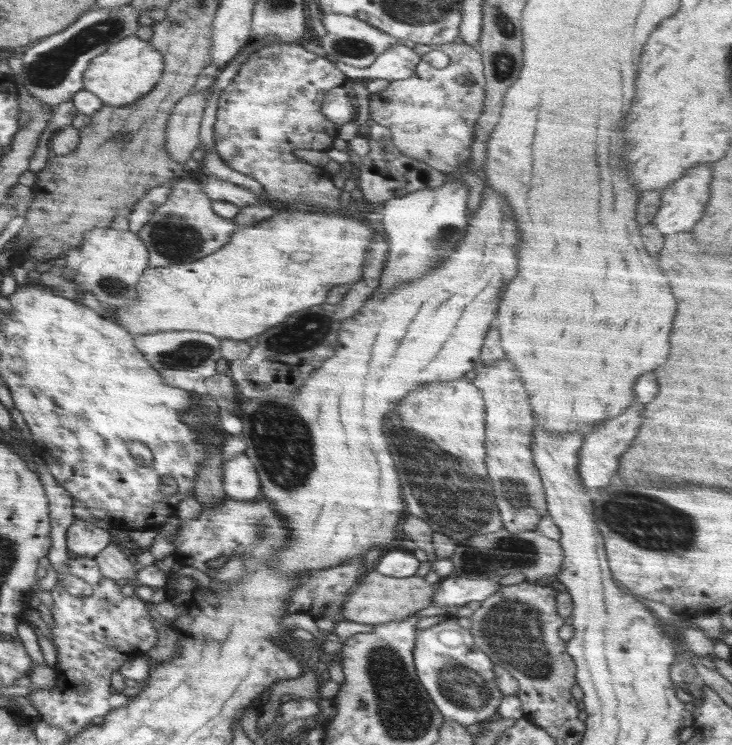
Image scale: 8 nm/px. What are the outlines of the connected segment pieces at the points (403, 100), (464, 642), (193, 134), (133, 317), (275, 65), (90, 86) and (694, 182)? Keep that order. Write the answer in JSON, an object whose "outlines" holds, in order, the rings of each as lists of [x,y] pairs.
{"outlines":[[[[454,42],[439,45],[437,48],[450,58],[445,68],[436,68],[421,60],[412,77],[390,82],[384,91],[369,96],[369,114],[376,123],[390,129],[391,142],[402,154],[429,164],[440,172],[454,175],[459,173],[458,166],[471,156],[474,128],[486,100],[486,81],[483,74],[482,55],[477,48],[466,43]]],[[[446,619],[430,628],[418,630],[413,650],[416,674],[432,703],[445,718],[456,723],[485,724],[497,718],[504,694],[498,688],[493,662],[475,645],[465,622]]],[[[205,89],[184,96],[174,105],[169,116],[166,152],[174,162],[183,166],[201,142],[199,132],[209,92]]],[[[300,210],[277,212],[268,220],[254,224],[252,228],[236,230],[230,236],[228,244],[224,244],[218,252],[208,254],[208,258],[166,268],[148,267],[138,282],[136,300],[130,306],[112,310],[114,322],[124,322],[124,328],[132,334],[200,330],[232,341],[250,339],[256,334],[262,334],[270,326],[284,322],[292,312],[325,303],[326,294],[334,286],[357,284],[363,278],[362,266],[370,252],[372,240],[376,240],[376,234],[376,224],[372,224],[372,220],[366,220],[366,216],[356,218],[336,212]]],[[[280,43],[254,50],[245,62],[240,64],[238,74],[221,92],[217,102],[214,124],[214,149],[230,168],[260,181],[264,196],[268,200],[282,202],[302,202],[304,204],[324,204],[336,210],[340,204],[341,189],[334,185],[331,175],[320,167],[295,157],[294,150],[325,150],[333,148],[334,139],[339,134],[339,126],[328,120],[320,110],[327,91],[343,86],[347,77],[334,65],[328,56],[305,50],[294,43]]],[[[130,35],[108,47],[106,52],[94,57],[83,75],[83,88],[95,94],[103,104],[125,107],[146,96],[164,71],[162,53],[149,41]]],[[[710,164],[698,166],[682,180],[661,191],[661,203],[654,215],[654,226],[664,235],[688,232],[702,216],[710,196]]]]}

